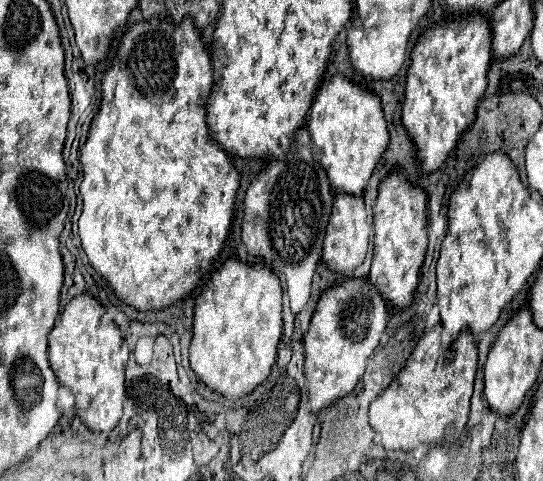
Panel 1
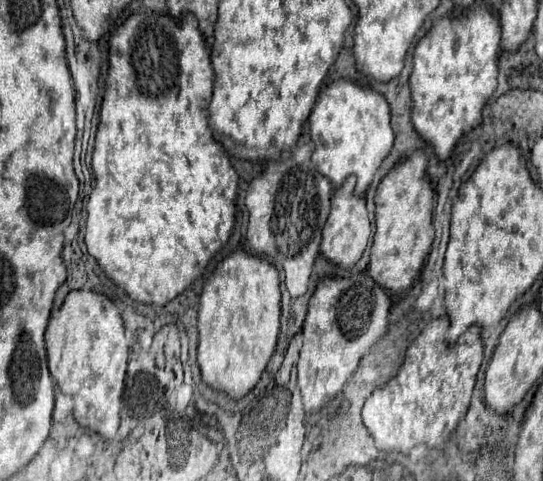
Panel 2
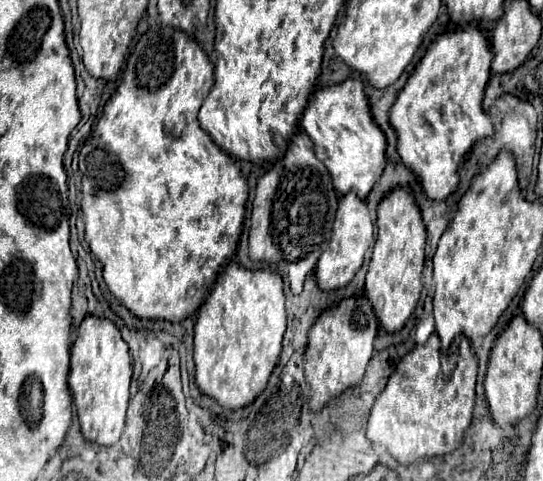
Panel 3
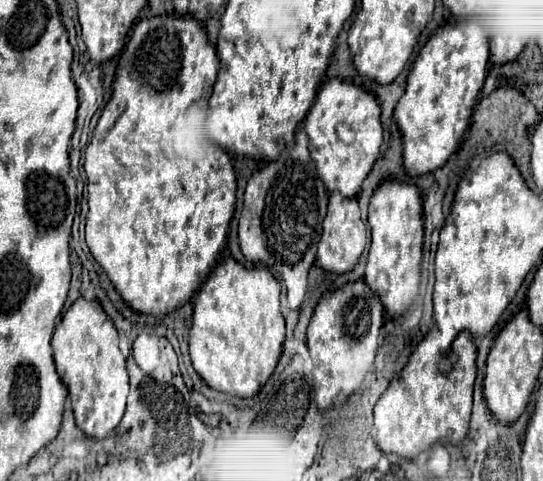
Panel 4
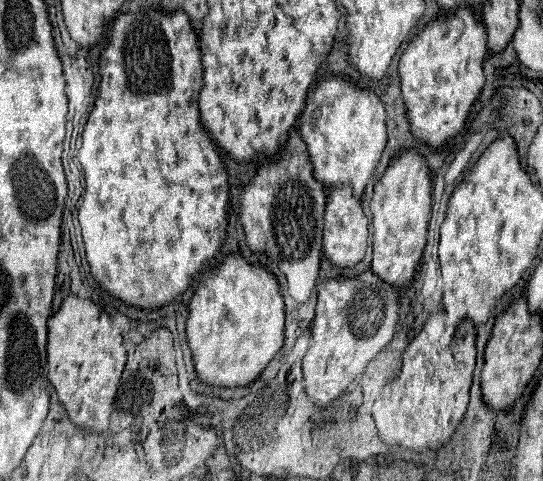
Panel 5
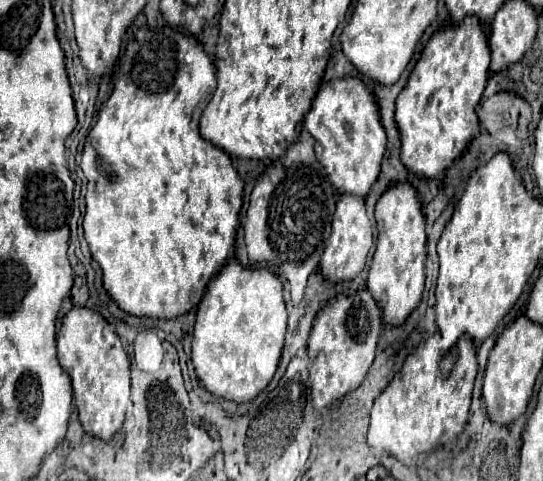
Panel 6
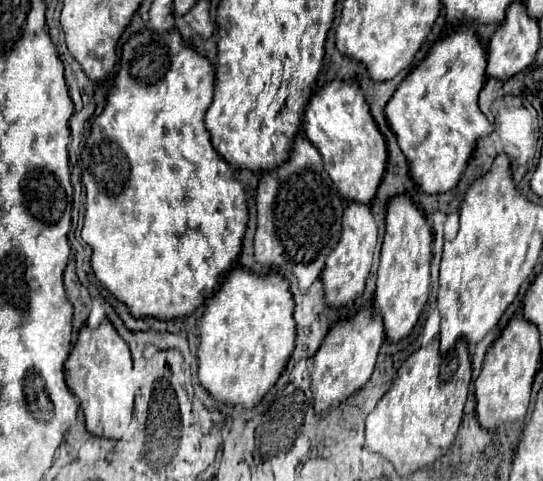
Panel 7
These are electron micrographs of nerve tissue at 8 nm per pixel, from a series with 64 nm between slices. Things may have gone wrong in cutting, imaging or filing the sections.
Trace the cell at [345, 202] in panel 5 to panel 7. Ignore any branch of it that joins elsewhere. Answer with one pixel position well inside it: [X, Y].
[344, 280]

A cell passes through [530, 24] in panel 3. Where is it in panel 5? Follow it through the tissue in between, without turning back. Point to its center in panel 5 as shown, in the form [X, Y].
[502, 9]

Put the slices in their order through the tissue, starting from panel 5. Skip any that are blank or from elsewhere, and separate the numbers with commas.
5, 2, 1, 4, 6, 3, 7

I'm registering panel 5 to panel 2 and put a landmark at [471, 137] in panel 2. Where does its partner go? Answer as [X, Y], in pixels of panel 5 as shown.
[463, 137]

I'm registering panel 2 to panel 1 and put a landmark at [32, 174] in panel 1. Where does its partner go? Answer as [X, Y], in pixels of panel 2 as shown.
[42, 182]

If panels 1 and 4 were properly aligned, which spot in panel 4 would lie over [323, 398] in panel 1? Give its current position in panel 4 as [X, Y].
[327, 398]

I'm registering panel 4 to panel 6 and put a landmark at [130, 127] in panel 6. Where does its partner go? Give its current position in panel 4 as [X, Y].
[135, 125]

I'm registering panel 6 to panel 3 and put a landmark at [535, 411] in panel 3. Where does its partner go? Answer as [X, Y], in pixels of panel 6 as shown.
[530, 414]

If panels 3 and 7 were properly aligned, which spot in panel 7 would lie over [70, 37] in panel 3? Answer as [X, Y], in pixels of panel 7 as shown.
[50, 22]

